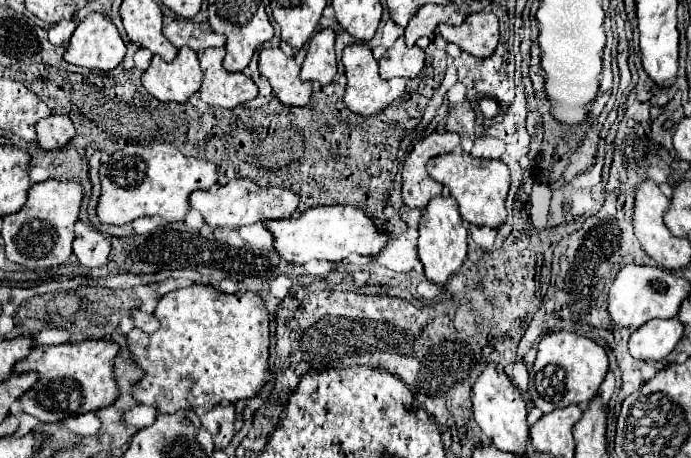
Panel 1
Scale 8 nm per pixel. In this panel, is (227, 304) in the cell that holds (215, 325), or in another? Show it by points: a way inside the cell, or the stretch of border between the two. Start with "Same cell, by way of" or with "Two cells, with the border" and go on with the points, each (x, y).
Same cell, by way of (217, 329), (226, 320)

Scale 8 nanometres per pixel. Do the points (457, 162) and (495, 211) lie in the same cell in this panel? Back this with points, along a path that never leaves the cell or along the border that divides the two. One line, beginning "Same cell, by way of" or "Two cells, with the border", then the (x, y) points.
Same cell, by way of (470, 166), (497, 202)

